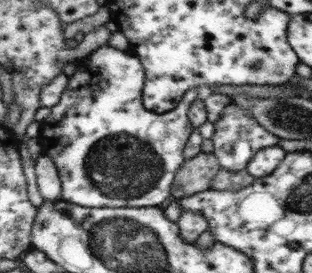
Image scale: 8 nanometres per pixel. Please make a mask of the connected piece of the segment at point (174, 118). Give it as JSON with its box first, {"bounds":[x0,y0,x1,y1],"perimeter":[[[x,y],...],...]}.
{"bounds":[38,44,200,208],"perimeter":[[[108,44],[102,45],[96,50],[91,51],[89,55],[76,61],[77,68],[79,70],[85,70],[89,72],[89,82],[85,78],[85,84],[83,84],[83,78],[77,78],[81,80],[81,86],[71,86],[71,82],[75,84],[75,74],[68,78],[68,85],[61,95],[61,98],[57,104],[50,108],[50,113],[47,118],[40,122],[41,133],[38,136],[39,143],[41,144],[42,155],[51,158],[55,168],[57,170],[61,185],[62,196],[61,200],[67,201],[73,204],[78,204],[80,207],[87,208],[141,208],[143,207],[159,207],[161,202],[165,202],[167,198],[172,197],[171,190],[173,189],[173,182],[175,176],[180,170],[181,165],[184,163],[184,149],[187,145],[190,135],[194,131],[194,127],[188,118],[188,111],[190,110],[191,103],[195,102],[195,99],[199,97],[200,89],[191,87],[191,90],[185,91],[179,104],[176,105],[174,110],[165,113],[153,113],[151,110],[146,110],[143,106],[142,90],[144,86],[145,71],[141,64],[141,59],[130,53],[130,51],[121,51],[115,49]]]}

